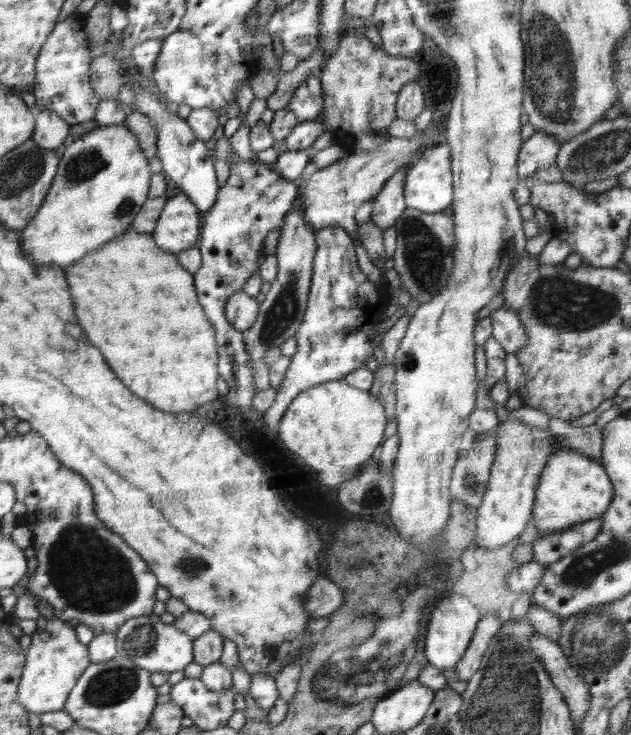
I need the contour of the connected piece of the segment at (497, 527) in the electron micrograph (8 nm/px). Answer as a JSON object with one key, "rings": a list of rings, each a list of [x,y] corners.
{"rings":[[[522,420],[500,421],[495,426],[495,430],[494,434],[498,436],[498,441],[496,441],[496,456],[494,456],[494,461],[492,461],[490,479],[488,479],[482,503],[477,508],[477,528],[476,538],[474,538],[475,546],[489,549],[498,548],[514,540],[514,538],[522,535],[524,529],[528,527],[528,524],[532,520],[532,511],[540,474],[542,474],[548,458],[554,453],[552,452],[552,445],[550,445],[550,434],[547,431],[542,431],[535,427],[532,428],[522,423]]]}

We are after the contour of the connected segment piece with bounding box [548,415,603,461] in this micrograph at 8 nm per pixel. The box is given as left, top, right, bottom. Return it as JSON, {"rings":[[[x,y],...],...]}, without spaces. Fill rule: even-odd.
{"rings":[[[548,415],[548,428],[558,438],[559,450],[574,449],[594,461],[602,458],[603,433],[596,424],[574,427],[570,420]]]}

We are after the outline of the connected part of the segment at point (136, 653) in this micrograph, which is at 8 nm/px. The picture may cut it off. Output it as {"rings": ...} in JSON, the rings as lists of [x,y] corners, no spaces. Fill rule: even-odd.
{"rings":[[[153,612],[127,620],[115,632],[117,654],[126,656],[136,666],[150,672],[176,672],[193,662],[193,640],[172,624],[163,623]]]}

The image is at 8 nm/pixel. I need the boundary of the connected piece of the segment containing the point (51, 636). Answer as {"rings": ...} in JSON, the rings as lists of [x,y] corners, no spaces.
{"rings":[[[39,616],[36,620],[36,630],[31,634],[31,644],[26,651],[26,660],[22,676],[17,689],[17,702],[27,710],[27,713],[36,715],[52,713],[53,711],[65,708],[70,691],[76,685],[76,682],[82,672],[90,666],[91,660],[87,651],[86,644],[78,642],[74,627],[58,618],[44,618]]]}

